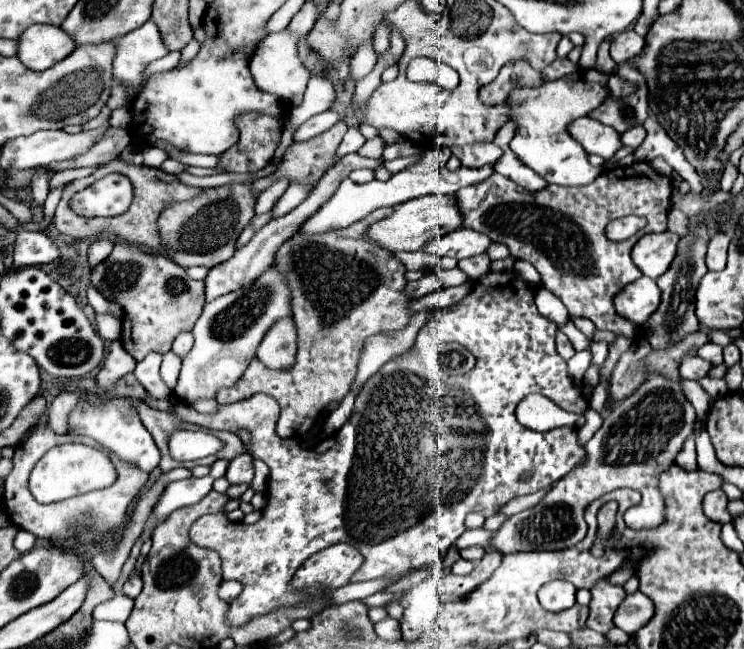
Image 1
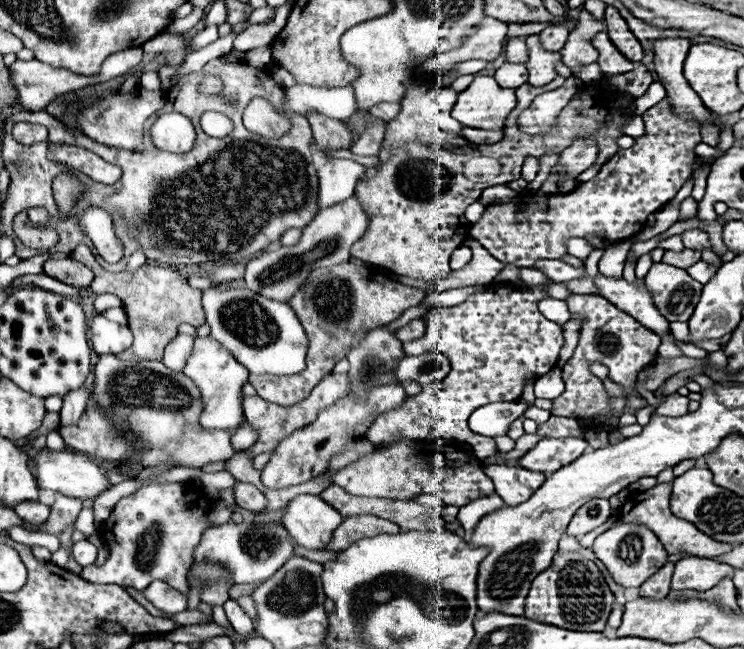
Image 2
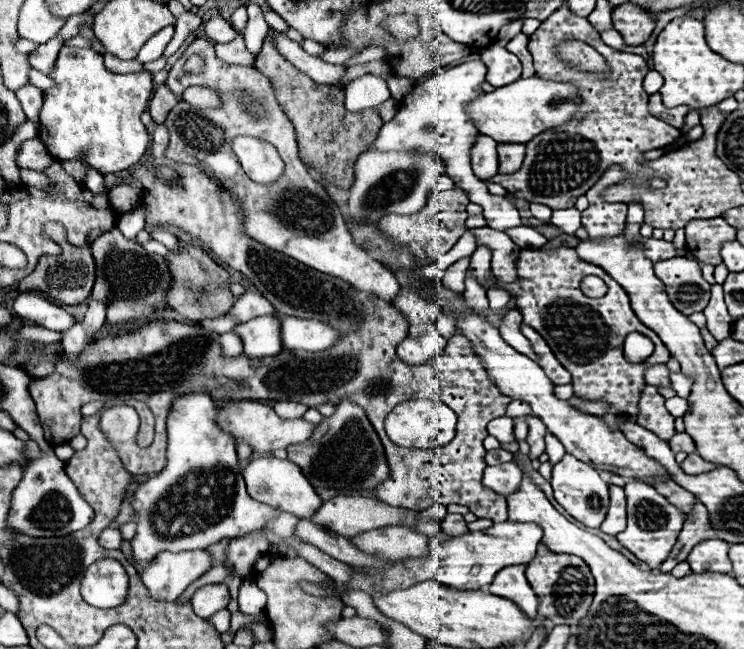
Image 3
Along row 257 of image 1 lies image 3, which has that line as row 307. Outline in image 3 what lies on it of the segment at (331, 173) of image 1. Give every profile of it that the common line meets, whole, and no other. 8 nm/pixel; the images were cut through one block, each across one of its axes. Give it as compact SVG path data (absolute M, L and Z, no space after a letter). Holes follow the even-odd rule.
M254 292L242 294L228 312L228 316L234 316L238 322L252 320L252 316L268 316L268 314L276 314L274 306L264 296Z

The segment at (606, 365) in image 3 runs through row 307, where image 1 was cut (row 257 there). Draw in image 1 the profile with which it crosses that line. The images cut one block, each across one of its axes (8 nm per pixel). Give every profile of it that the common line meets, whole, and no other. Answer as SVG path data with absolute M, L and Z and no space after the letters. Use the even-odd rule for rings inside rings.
M634 162L626 168L618 166L602 172L586 186L564 188L550 184L540 192L528 192L510 178L494 174L494 178L478 186L460 190L454 200L464 228L482 232L492 242L506 244L510 256L530 262L538 270L544 288L558 296L568 312L592 320L596 328L636 338L638 326L616 314L612 298L620 288L642 276L630 258L630 250L640 236L666 230L670 192L670 178L656 174L646 162ZM630 214L644 216L648 224L624 242L610 242L604 236L606 224Z

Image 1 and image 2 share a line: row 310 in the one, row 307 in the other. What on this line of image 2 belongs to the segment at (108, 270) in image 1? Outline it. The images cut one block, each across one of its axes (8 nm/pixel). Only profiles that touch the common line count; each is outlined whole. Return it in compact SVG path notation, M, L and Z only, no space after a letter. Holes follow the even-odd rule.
M86 244L76 246L72 252L72 258L86 264L94 272L94 282L90 288L94 292L110 292L116 294L126 310L126 316L130 320L130 330L134 334L134 344L120 354L122 360L162 360L162 352L166 344L176 338L180 324L190 326L202 326L204 324L204 310L200 308L200 290L192 290L178 272L162 266L142 266L132 274L126 272L108 272L104 270L92 256L90 248Z

